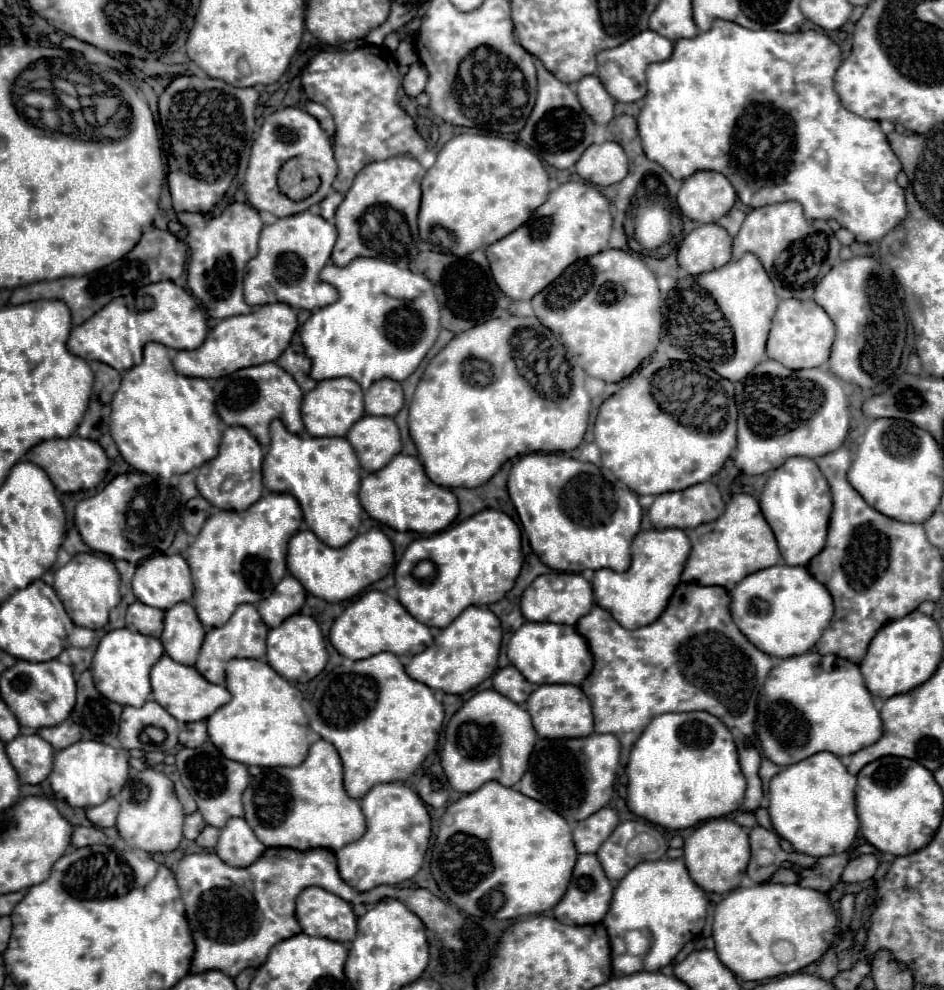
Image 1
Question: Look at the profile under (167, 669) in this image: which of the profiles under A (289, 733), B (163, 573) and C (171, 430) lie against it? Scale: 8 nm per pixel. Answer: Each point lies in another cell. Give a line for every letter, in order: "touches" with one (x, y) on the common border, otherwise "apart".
A: touches (221, 705)
B: apart
C: apart

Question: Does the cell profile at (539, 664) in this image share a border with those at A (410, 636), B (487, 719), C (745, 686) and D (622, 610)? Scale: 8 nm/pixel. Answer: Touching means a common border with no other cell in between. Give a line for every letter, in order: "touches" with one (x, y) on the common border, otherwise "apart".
A: apart
B: apart
C: touches (590, 651)
D: apart

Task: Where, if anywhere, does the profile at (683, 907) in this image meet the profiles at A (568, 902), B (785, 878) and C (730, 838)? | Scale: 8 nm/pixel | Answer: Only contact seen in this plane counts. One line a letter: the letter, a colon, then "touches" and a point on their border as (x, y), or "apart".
A: touches (609, 903)
B: apart
C: touches (692, 880)

